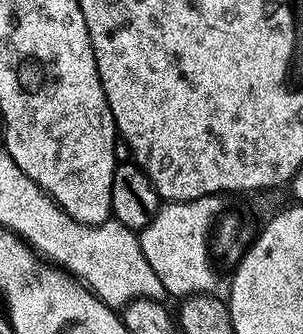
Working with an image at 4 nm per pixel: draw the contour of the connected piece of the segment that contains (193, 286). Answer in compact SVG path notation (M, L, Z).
M212 194L192 201L163 202L154 219L139 232L142 253L169 296L183 299L190 295L207 294L214 289L216 275L210 263L210 238L221 216L221 201L219 196Z

